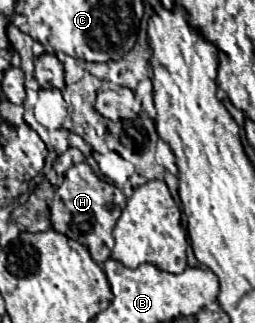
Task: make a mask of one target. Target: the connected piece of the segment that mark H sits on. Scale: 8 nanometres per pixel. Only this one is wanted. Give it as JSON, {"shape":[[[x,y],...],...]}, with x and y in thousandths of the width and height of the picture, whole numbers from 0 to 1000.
{"shape":[[[314,505],[314,511],[290,511],[259,536],[251,567],[227,579],[220,604],[227,604],[227,616],[212,616],[212,628],[196,641],[212,709],[251,721],[259,734],[298,740],[306,752],[337,759],[361,802],[384,820],[400,820],[431,796],[439,765],[447,765],[439,709],[447,709],[478,647],[494,641],[498,613],[486,598],[455,573],[400,560],[345,505]]]}

